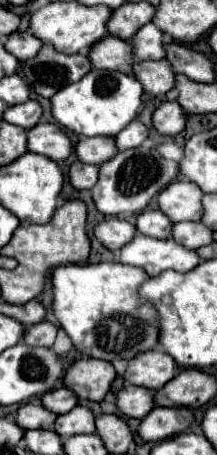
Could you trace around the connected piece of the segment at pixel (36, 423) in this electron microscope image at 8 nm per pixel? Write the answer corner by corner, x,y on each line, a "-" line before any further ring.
26,403
24,407
18,409
16,423
22,429
52,429
56,423
56,413
48,411
46,407
38,403

